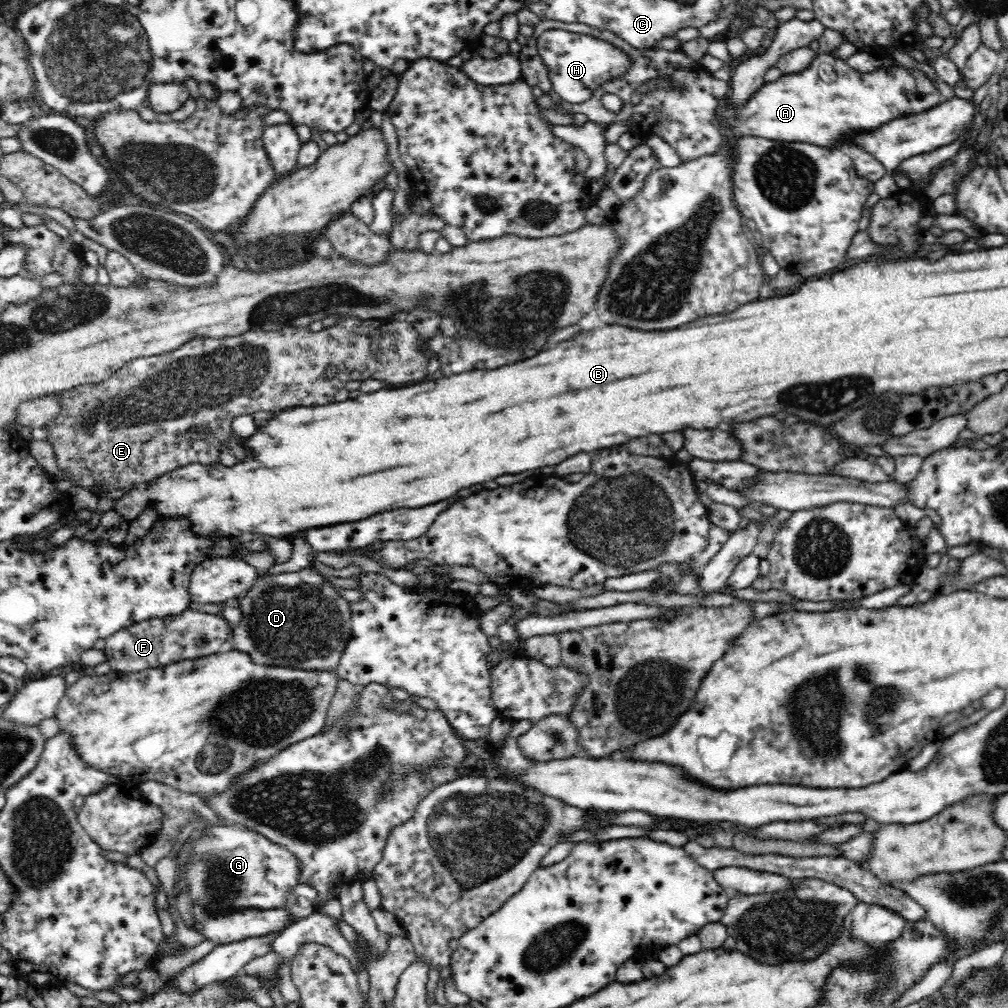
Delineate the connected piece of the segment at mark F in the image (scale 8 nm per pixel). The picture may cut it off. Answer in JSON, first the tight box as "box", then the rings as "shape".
{"box":[104,608,231,672],"shape":[[[188,608],[176,616],[153,618],[134,623],[105,638],[104,661],[113,672],[138,672],[160,668],[181,660],[196,659],[221,651],[228,652],[231,626],[218,614]]]}

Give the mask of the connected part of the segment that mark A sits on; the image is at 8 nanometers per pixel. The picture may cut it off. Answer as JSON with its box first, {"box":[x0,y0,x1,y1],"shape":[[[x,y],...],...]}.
{"box":[714,52,945,148],"shape":[[[819,52],[812,60],[812,64],[799,73],[783,74],[775,81],[764,82],[758,90],[750,94],[750,98],[742,106],[733,104],[731,97],[728,96],[724,98],[722,106],[718,106],[718,110],[714,111],[716,119],[719,119],[720,133],[724,138],[755,136],[775,141],[808,142],[832,148],[838,140],[852,136],[854,132],[878,128],[894,118],[924,112],[945,100],[932,79],[915,67],[908,69],[897,63],[887,67],[878,66],[873,71],[860,72],[846,65],[844,59],[831,53]]]}

